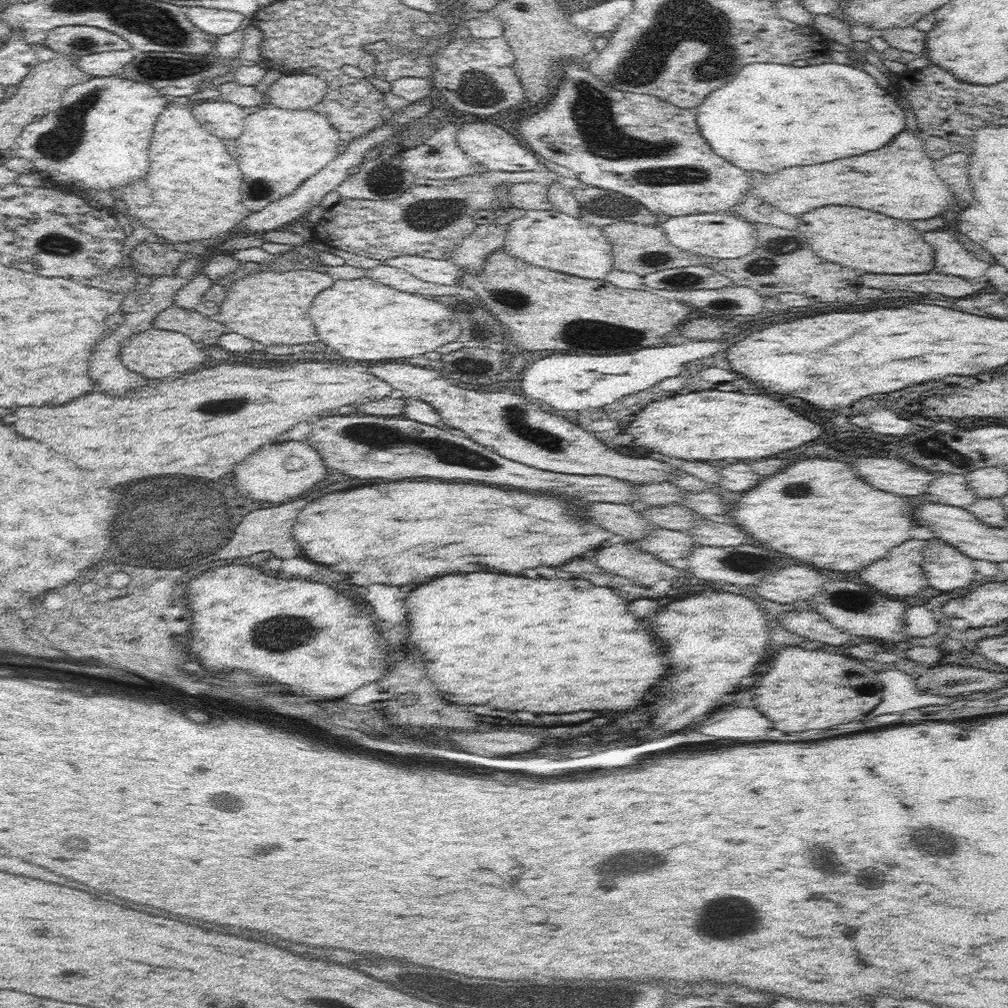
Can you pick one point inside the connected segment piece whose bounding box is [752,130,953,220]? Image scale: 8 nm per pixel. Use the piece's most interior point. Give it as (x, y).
(899, 180)

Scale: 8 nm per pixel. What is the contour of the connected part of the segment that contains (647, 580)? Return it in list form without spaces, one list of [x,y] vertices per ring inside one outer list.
[[[633,541],[600,548],[596,552],[596,564],[646,587],[659,580],[678,578],[680,574],[678,569],[665,565],[655,554],[636,546]]]

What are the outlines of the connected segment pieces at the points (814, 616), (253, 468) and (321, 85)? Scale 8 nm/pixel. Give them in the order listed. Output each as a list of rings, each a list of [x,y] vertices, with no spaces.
[[[815,610],[786,612],[782,614],[780,624],[784,624],[794,634],[808,636],[810,640],[818,640],[832,646],[840,646],[850,640],[850,633],[847,630],[834,626],[825,616]]]
[[[290,440],[290,442],[272,442],[270,446],[262,446],[258,454],[248,456],[244,462],[234,466],[236,488],[242,496],[260,502],[288,502],[294,496],[306,492],[314,484],[326,478],[326,468],[322,456],[312,448],[306,440]]]
[[[294,72],[283,74],[268,89],[272,105],[290,110],[310,109],[327,94],[327,82],[322,75]]]

